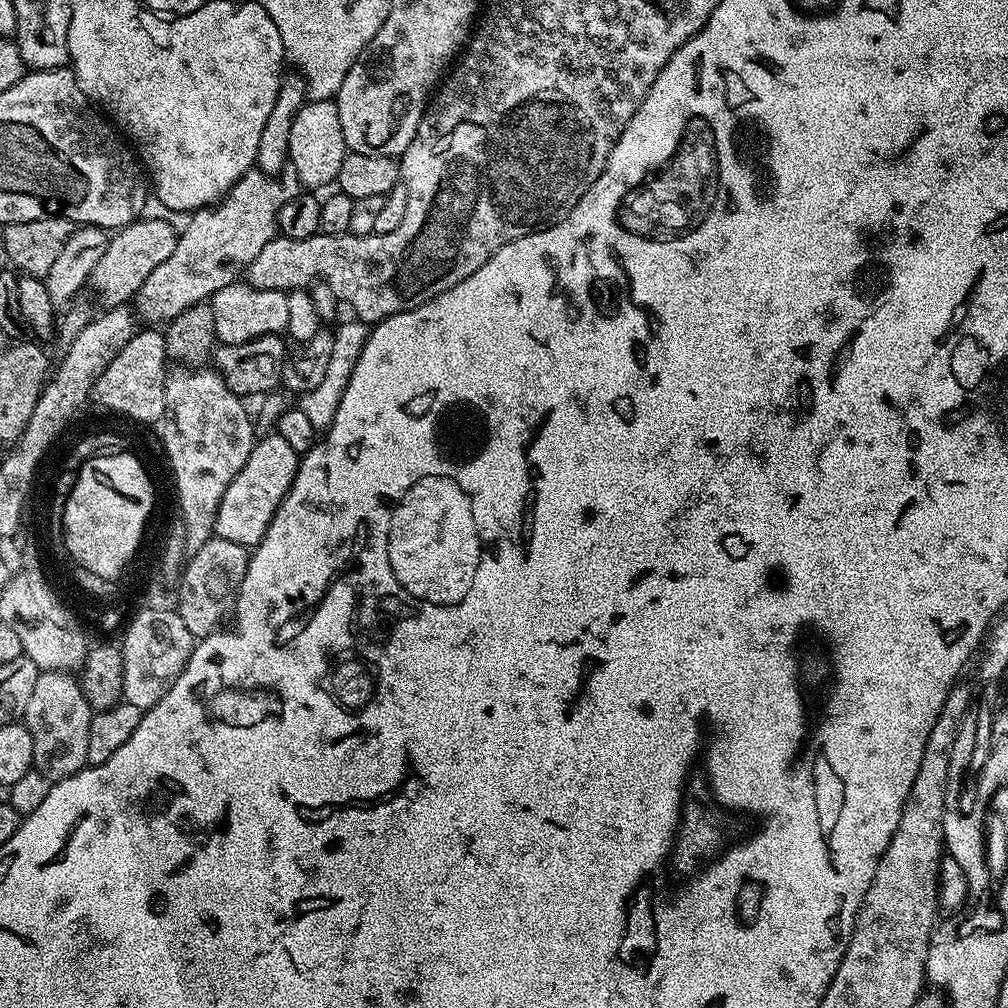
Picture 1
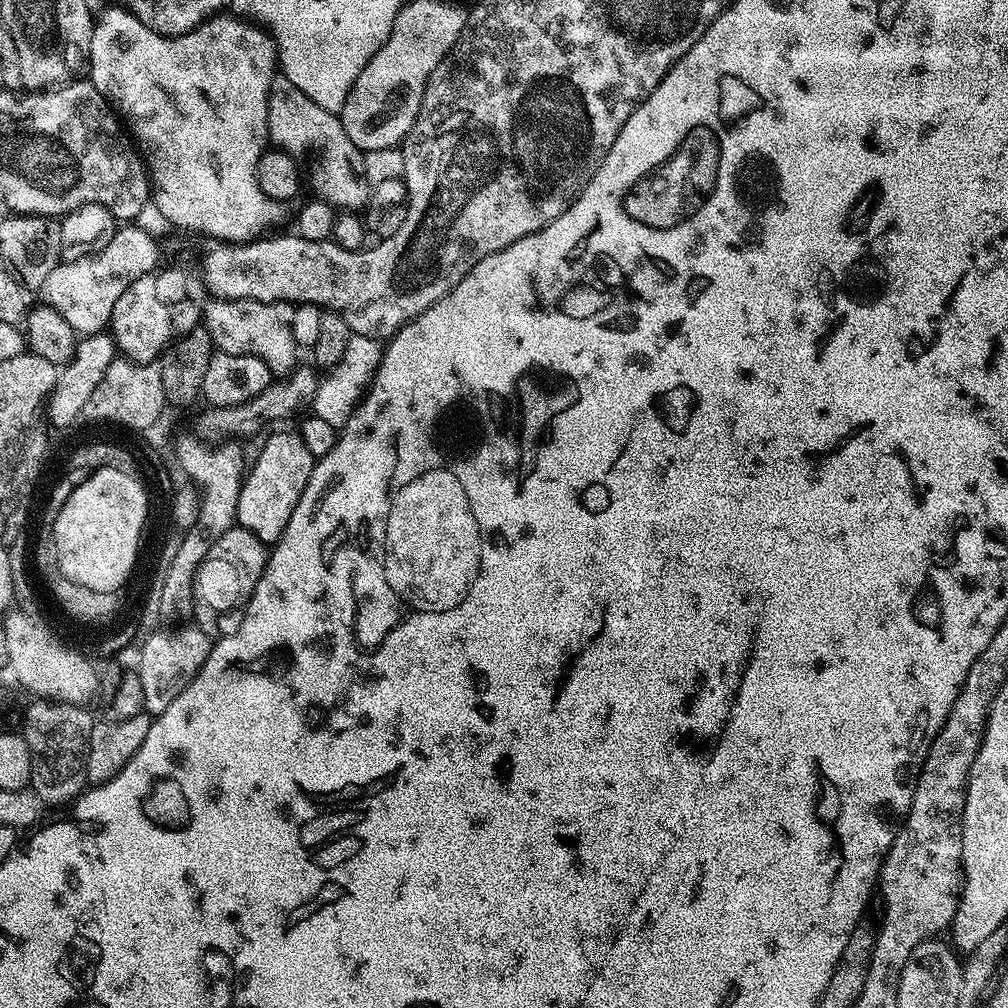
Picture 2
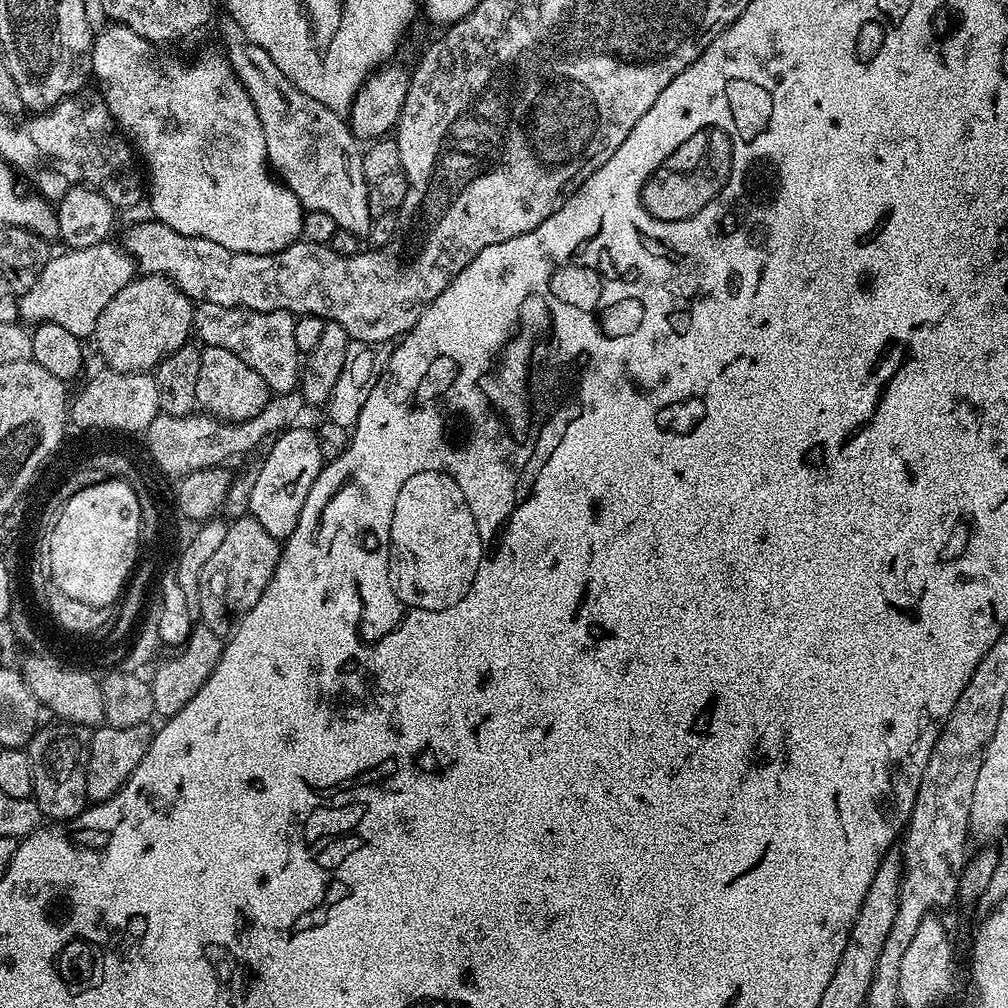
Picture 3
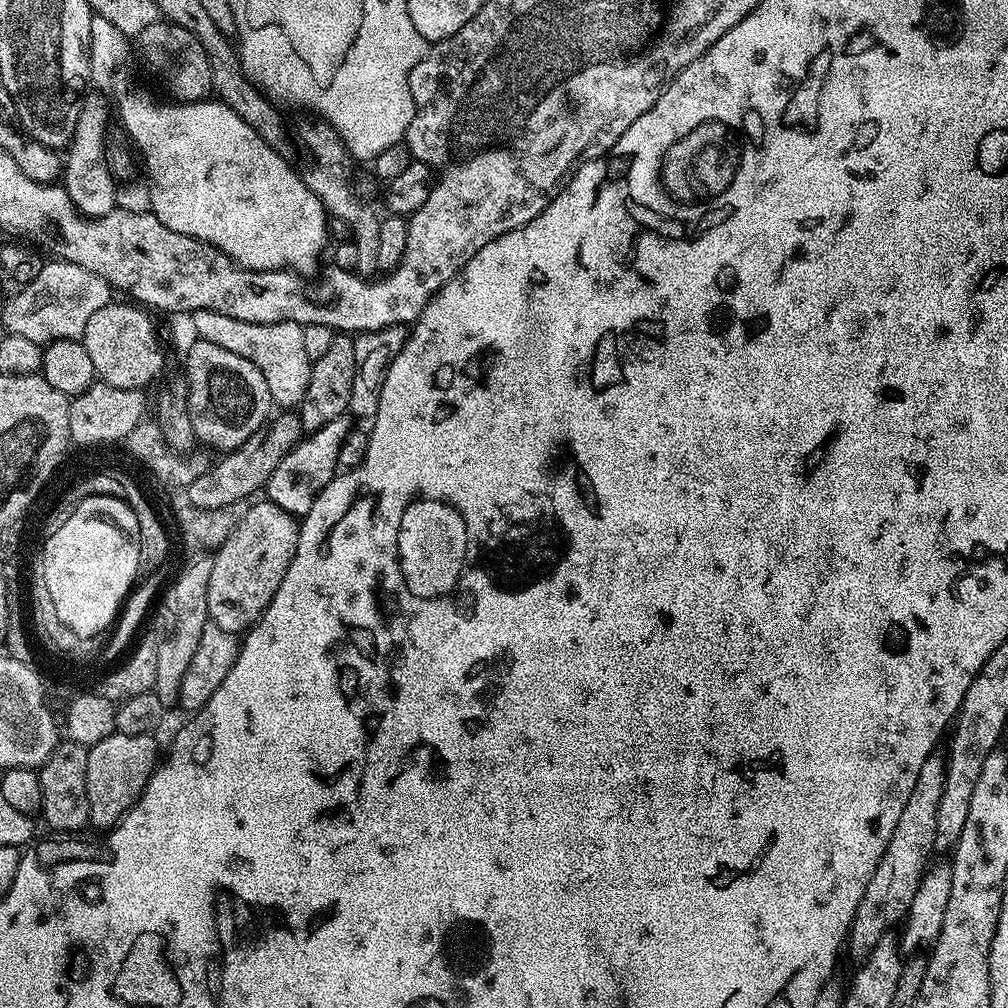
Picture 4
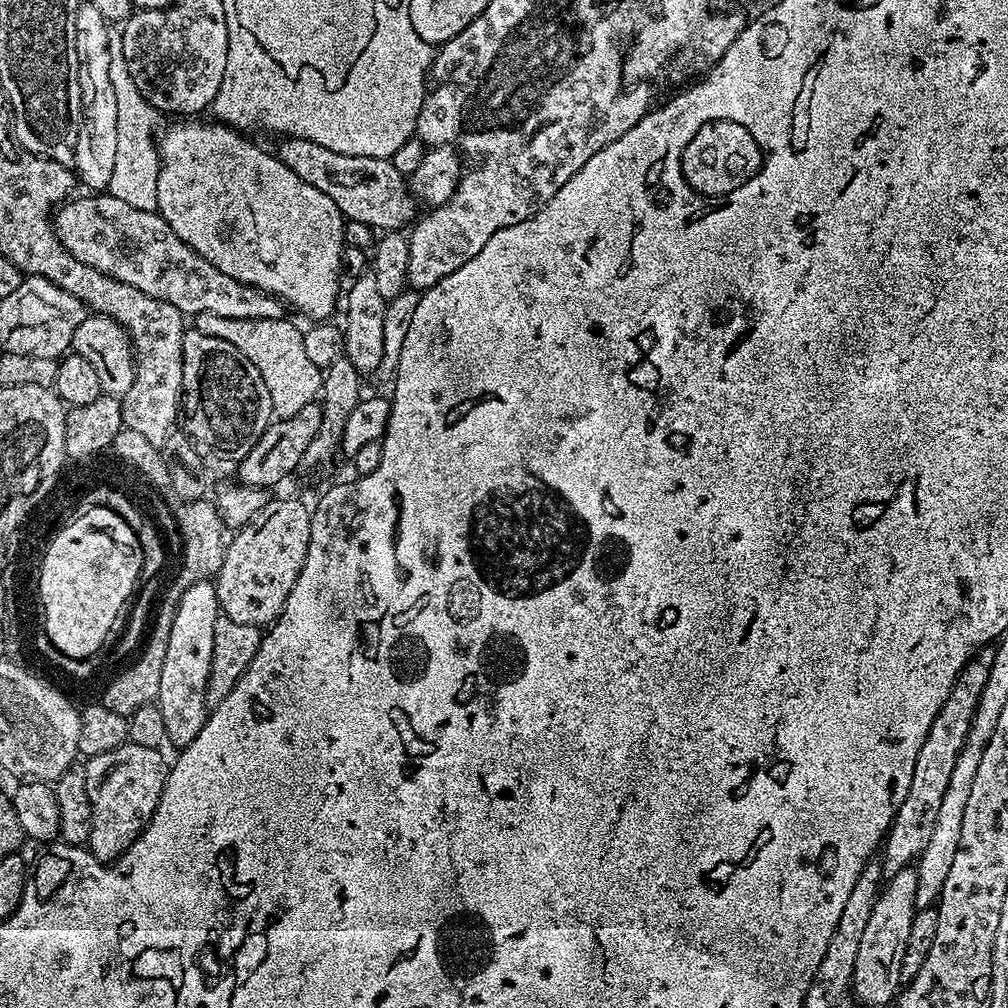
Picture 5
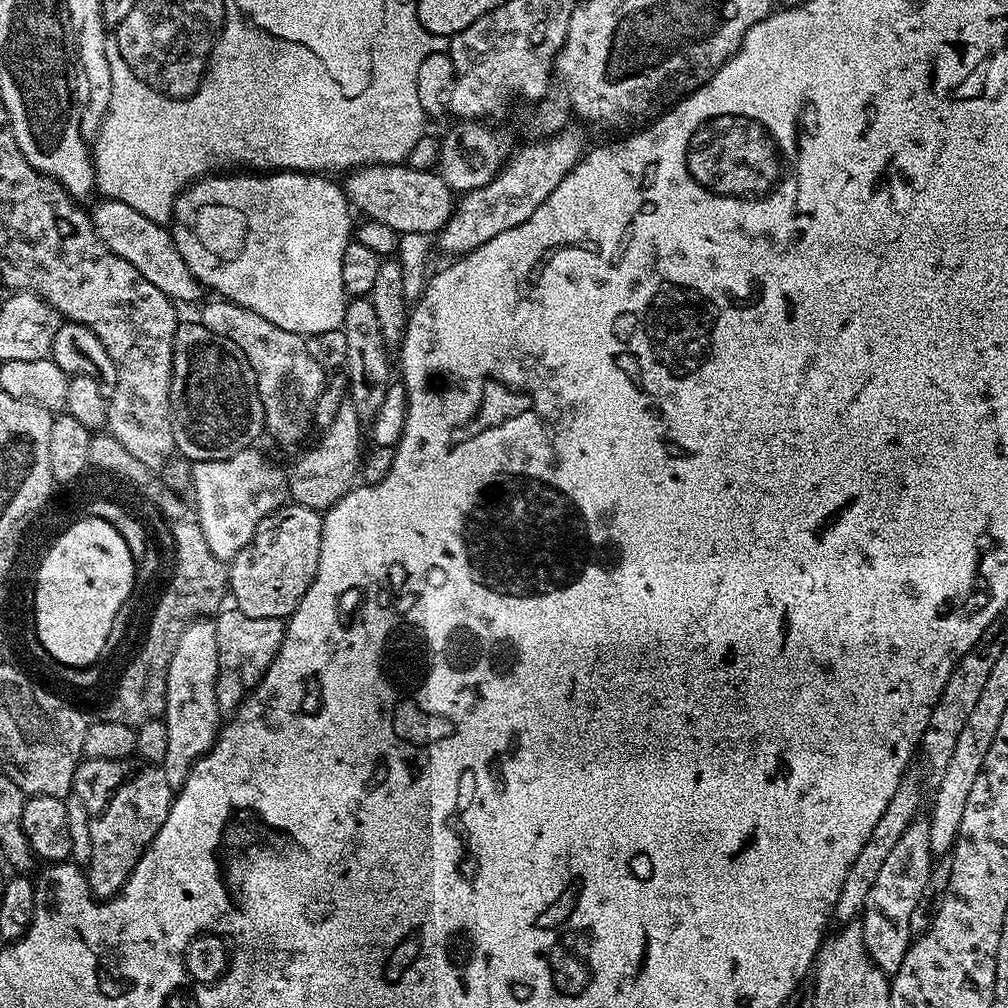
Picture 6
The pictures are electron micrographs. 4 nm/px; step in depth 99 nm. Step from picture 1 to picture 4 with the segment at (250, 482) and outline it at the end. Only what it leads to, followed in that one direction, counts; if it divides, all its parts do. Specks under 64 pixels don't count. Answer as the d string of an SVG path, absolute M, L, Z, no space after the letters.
M347 415L334 418L334 422L326 422L316 432L307 433L297 441L280 462L274 474L271 474L266 485L267 499L291 516L302 518L314 506L314 498L321 488L325 488L338 472L338 450L346 438L346 434L354 427L353 421Z

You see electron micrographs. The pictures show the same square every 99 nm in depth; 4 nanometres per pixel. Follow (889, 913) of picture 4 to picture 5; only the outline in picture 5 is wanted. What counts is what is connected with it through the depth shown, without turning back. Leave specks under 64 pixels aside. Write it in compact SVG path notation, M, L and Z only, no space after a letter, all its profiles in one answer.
M985 646L966 662L946 702L942 702L938 718L934 718L930 726L930 734L926 734L926 742L922 742L922 750L918 750L918 758L914 762L914 778L910 778L910 791L906 794L902 806L898 806L898 814L893 818L884 838L882 868L885 873L901 872L903 868L919 860L922 850L926 850L926 842L930 842L930 834L934 831L934 822L938 818L942 798L946 795L946 786L950 786L954 762L958 762L958 754L966 742L966 734L970 734L970 726L978 710L978 698L982 698L986 678L990 678L990 666L994 666L995 653L995 647Z

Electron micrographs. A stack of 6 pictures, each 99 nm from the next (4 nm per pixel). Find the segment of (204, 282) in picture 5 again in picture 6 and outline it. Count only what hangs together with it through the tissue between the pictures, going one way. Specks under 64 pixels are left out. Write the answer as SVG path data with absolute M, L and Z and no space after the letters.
M107 198L99 202L101 204L91 209L90 215L92 225L105 246L114 254L126 258L126 262L130 262L130 266L134 266L134 270L146 278L146 282L154 282L154 286L158 286L158 290L162 290L162 294L172 301L181 305L194 303L202 293L202 285L190 274L182 254L178 254L178 246L172 240L171 231L146 218L146 214L138 214L138 210L126 206L126 202Z

